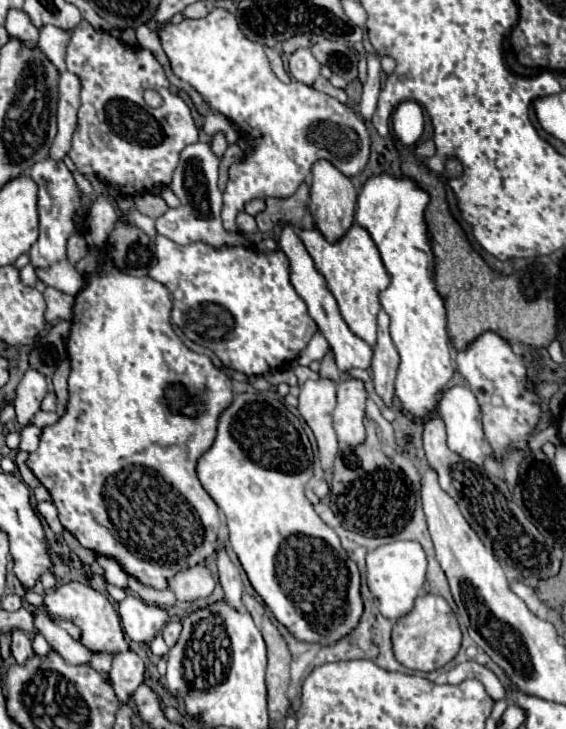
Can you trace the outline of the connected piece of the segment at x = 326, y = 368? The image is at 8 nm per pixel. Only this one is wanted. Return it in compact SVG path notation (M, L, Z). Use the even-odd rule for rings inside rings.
M329 349L329 351L325 353L325 357L321 359L321 371L319 371L319 375L325 375L325 377L329 377L329 379L341 381L341 371L339 371L337 365L335 365L335 357L333 357L331 349Z

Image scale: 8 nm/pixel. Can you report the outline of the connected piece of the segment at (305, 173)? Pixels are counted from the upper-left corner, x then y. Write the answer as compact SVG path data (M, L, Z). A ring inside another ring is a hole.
M215 9L203 19L183 19L179 25L163 25L159 39L163 43L163 51L169 57L173 75L189 83L203 97L211 111L225 115L229 121L235 121L239 133L243 133L243 137L251 145L247 155L229 167L229 181L223 193L223 225L227 231L235 229L235 215L243 209L247 201L291 197L297 187L307 181L313 163L319 159L329 161L345 177L359 175L367 165L371 137L365 123L347 105L325 93L319 93L313 87L305 87L297 81L281 83L271 71L263 45L245 37L233 13L225 9Z

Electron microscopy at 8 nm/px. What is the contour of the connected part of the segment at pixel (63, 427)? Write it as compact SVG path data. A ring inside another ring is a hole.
M103 259L101 263L101 271L97 271L95 275L87 277L87 283L83 287L83 291L75 297L75 309L73 309L73 325L71 327L71 335L67 341L67 351L71 357L71 375L69 375L69 403L67 403L67 411L65 415L55 423L43 429L41 435L41 443L37 447L37 451L29 453L27 465L29 469L35 473L35 477L41 481L41 485L51 493L51 499L55 503L55 507L59 509L59 519L63 523L63 527L73 533L77 537L77 541L85 547L95 551L97 555L105 555L115 559L123 571L135 579L139 579L143 585L165 591L169 587L169 579L173 575L177 575L179 571L193 567L201 561L205 561L207 557L211 557L217 549L217 531L221 527L221 515L219 515L219 507L213 503L213 499L209 497L209 493L203 489L203 485L197 479L195 467L199 457L213 445L215 441L215 431L217 431L217 421L221 417L221 413L231 405L233 401L233 391L231 391L231 379L219 371L209 357L199 355L191 349L187 349L183 345L183 341L175 335L173 327L171 327L171 299L169 299L169 291L165 291L165 287L161 287L161 283L153 283L153 279L149 277L131 277L131 275L121 275L121 271L117 271L117 267L113 267L113 263L109 263L109 259ZM179 383L187 389L188 397L193 397L193 403L186 405L179 411L173 412L169 407L169 400L165 396L165 392L170 384ZM115 501L125 501L131 503L131 509L117 509ZM113 511L119 511L117 521L113 519Z

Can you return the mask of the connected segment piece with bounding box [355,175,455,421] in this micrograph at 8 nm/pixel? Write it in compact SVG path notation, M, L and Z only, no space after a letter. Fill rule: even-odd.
M377 175L363 185L355 211L355 223L369 233L391 275L391 283L379 295L379 301L391 317L391 337L401 357L395 379L395 397L401 401L403 413L411 415L415 421L433 415L437 393L455 373L445 331L445 307L433 283L433 251L425 235L423 211L427 203L429 195L417 189L411 179Z

